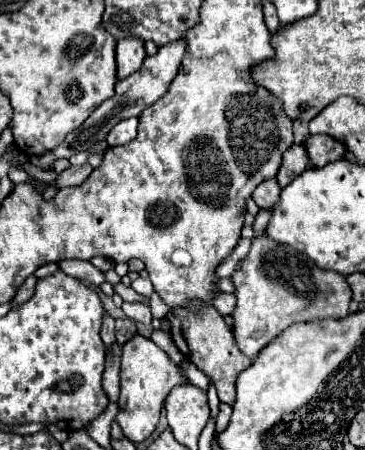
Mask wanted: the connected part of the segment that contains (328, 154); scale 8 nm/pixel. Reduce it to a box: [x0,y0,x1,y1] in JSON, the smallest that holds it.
[305,134,345,168]

